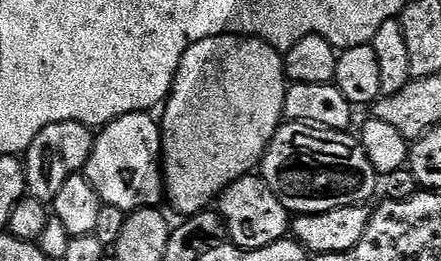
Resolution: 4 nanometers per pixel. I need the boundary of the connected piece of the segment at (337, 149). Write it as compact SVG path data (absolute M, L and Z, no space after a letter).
M290 121L280 126L267 146L261 160L261 177L292 216L329 213L329 209L342 207L362 207L370 204L381 183L381 177L373 169L373 161L369 161L362 143L354 134Z

